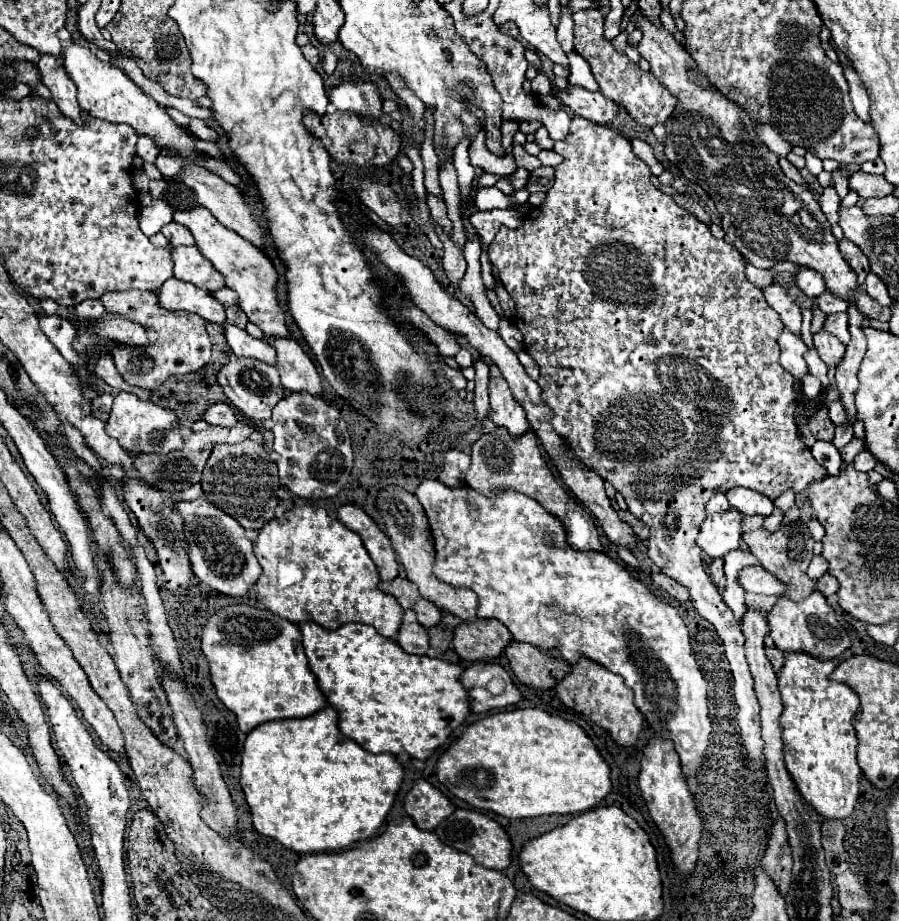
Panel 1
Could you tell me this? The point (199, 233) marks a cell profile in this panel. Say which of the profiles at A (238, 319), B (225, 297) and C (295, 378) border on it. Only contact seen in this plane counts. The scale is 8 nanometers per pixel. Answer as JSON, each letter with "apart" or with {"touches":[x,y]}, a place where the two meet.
{"A":{"touches":[244,312]},"B":{"touches":[235,292]},"C":{"touches":[282,336]}}

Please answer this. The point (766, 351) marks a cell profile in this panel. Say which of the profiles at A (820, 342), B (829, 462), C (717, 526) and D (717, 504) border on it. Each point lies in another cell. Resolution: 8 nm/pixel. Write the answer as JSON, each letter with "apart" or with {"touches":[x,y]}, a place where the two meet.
{"A":"apart","B":{"touches":[818,462]},"C":{"touches":[697,536]},"D":{"touches":[710,498]}}

